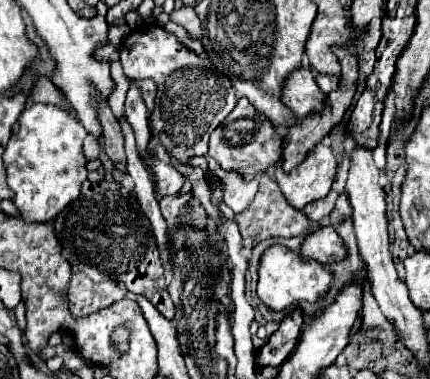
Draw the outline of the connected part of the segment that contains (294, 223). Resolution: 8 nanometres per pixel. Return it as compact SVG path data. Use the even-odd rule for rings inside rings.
M267 173L261 175L259 193L255 195L251 207L237 215L237 223L239 223L239 229L241 229L245 249L253 249L259 241L265 241L269 237L295 237L295 235L301 235L311 225L309 217L303 211L293 209L289 203L285 203L285 195L279 193L279 185Z

